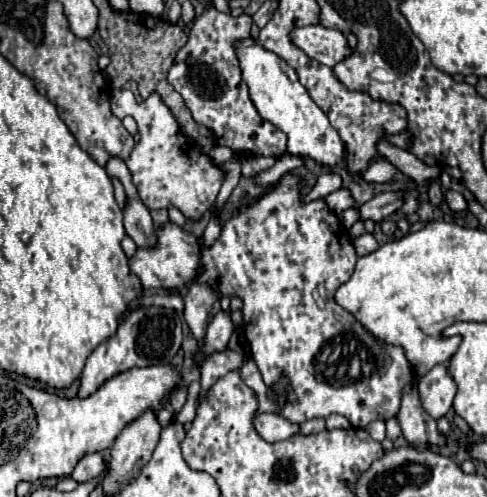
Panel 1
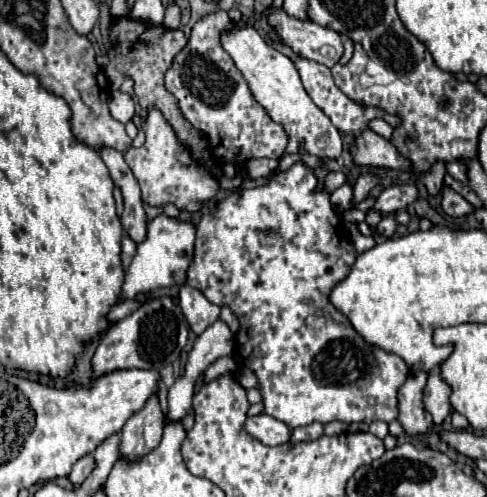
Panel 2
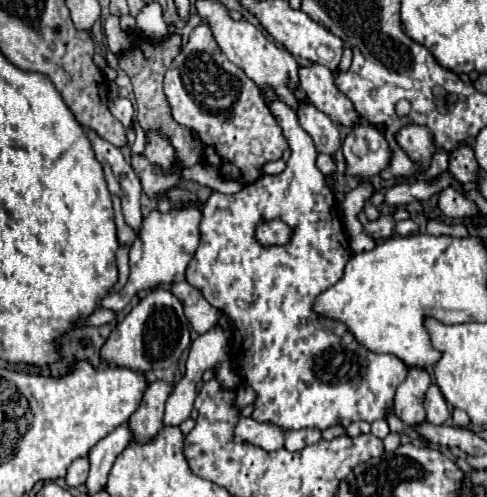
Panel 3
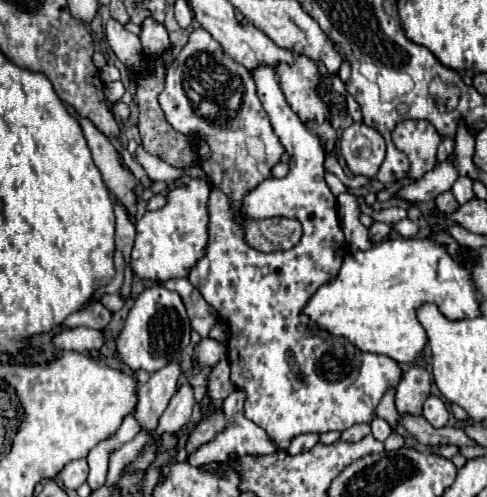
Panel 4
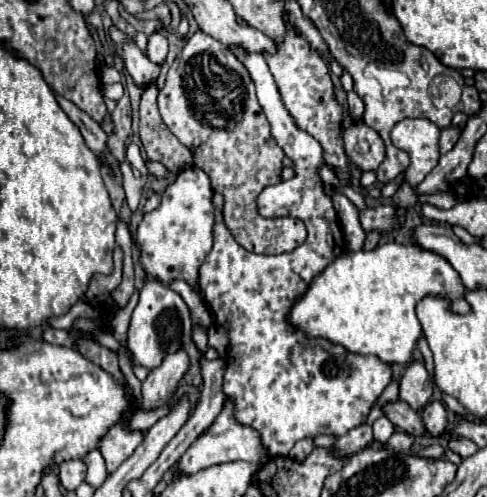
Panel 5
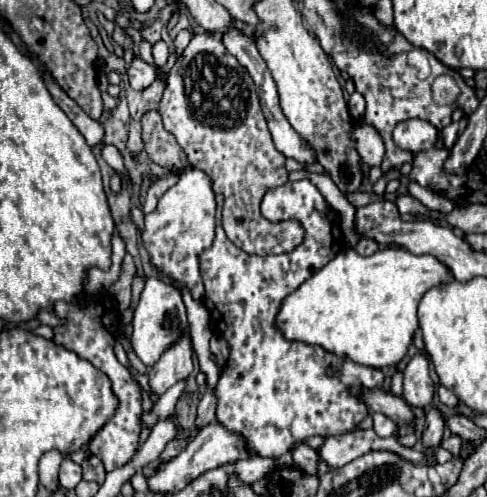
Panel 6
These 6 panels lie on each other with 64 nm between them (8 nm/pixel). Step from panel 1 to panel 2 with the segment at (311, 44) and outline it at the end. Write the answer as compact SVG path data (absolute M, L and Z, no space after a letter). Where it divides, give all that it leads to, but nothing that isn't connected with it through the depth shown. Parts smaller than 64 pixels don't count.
M282 8L272 12L268 22L294 54L320 62L328 68L332 68L342 58L342 38L332 28L324 28L310 20L290 18Z

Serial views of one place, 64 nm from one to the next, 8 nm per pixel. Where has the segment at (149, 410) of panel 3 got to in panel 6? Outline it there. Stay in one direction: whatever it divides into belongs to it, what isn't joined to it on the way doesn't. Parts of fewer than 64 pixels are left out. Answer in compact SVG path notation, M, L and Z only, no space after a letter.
M188 334L170 346L162 358L148 370L148 384L156 396L162 396L178 380L188 378L192 372L192 344Z

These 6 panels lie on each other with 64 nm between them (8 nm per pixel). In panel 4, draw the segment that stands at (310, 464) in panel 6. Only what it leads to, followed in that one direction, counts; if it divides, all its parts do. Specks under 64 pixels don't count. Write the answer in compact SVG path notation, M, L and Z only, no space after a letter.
M310 432L310 434L300 434L300 436L294 436L292 438L292 444L288 446L288 452L290 454L300 454L300 452L306 452L310 448L310 442L318 442L320 436Z

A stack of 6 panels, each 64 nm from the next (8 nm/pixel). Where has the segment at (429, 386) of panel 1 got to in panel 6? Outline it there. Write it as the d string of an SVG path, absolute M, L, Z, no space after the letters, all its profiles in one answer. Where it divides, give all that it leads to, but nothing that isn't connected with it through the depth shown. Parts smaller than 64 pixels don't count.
M430 408L426 412L426 430L424 430L424 436L422 436L422 442L428 450L434 450L434 448L440 446L444 426L446 426L446 422L442 418L442 412L438 408Z

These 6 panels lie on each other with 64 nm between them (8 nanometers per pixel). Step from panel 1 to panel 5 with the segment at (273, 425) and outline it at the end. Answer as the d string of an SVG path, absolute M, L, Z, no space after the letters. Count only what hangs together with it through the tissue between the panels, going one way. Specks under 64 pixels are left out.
M228 400L220 412L220 416L214 420L214 424L210 426L210 430L206 434L202 434L200 438L196 438L196 442L184 452L184 456L180 458L180 466L176 470L174 476L178 476L178 472L184 474L194 474L198 470L210 468L214 464L222 464L222 462L234 462L234 460L260 460L260 456L268 456L268 450L262 446L260 434L252 428L252 426L244 426L236 420L234 416L234 404Z

